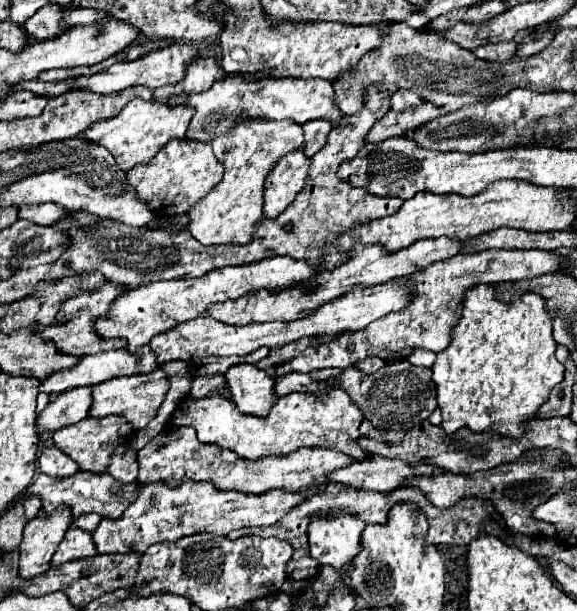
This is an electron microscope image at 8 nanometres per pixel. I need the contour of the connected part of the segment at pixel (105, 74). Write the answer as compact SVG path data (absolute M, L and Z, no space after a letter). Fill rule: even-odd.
M173 44L173 46L167 46L167 48L151 50L145 56L141 56L139 60L115 62L113 66L97 72L97 74L71 78L71 84L73 84L75 90L87 90L87 92L99 92L99 94L113 94L113 92L119 92L119 90L135 86L135 84L143 84L147 88L159 88L163 84L175 84L175 80L183 80L183 64L187 64L187 60L193 60L195 56L197 56L195 46Z

